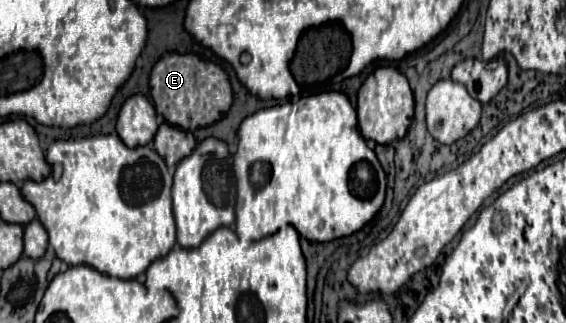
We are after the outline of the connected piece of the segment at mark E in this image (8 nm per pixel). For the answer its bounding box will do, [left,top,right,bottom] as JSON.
[150,54,232,132]

